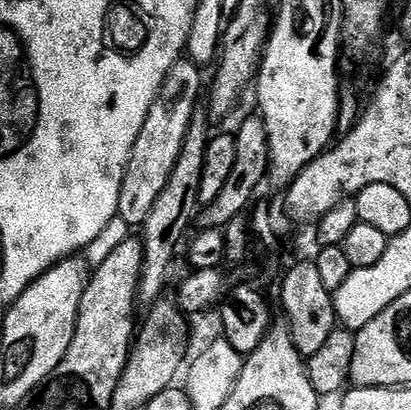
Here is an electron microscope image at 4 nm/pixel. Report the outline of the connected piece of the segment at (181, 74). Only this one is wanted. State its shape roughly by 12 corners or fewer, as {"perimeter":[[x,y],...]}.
{"perimeter":[[176,62],[138,132],[118,217],[143,227],[178,164],[202,98]]}

